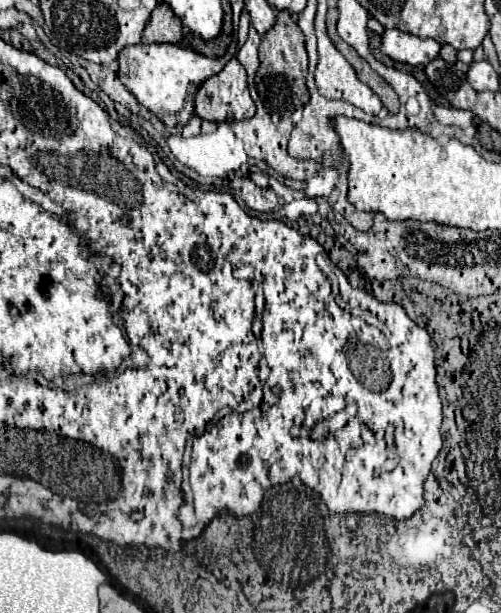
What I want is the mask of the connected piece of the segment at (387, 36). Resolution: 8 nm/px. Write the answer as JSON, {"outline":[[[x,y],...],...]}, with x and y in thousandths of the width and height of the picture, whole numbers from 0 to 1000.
{"outline":[[[768,46],[760,59],[760,85],[788,101],[812,101],[820,108],[852,104],[876,91],[880,72],[864,62],[836,62],[792,46]]]}

